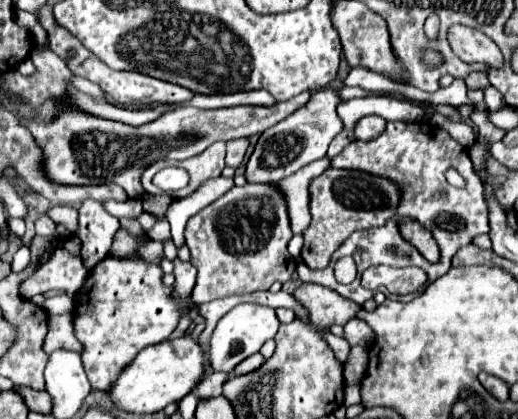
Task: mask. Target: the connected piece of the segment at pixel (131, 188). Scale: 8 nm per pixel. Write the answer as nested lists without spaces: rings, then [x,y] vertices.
[[[305,90],[305,92],[297,94],[297,96],[293,96],[289,102],[275,102],[273,106],[235,106],[235,108],[221,108],[221,110],[201,110],[201,108],[189,108],[189,106],[185,106],[185,108],[177,108],[177,110],[173,110],[173,112],[169,112],[169,114],[163,114],[161,118],[157,118],[157,120],[153,120],[153,122],[149,122],[149,124],[143,124],[143,126],[127,126],[127,124],[121,124],[121,122],[109,122],[109,120],[101,120],[101,118],[95,118],[95,116],[89,116],[89,114],[81,114],[81,112],[77,112],[77,110],[63,110],[63,112],[59,114],[59,118],[53,120],[51,124],[25,122],[25,120],[21,120],[21,124],[25,124],[25,126],[31,130],[31,134],[33,134],[35,140],[37,140],[37,144],[43,148],[43,152],[45,152],[45,172],[47,172],[47,176],[49,176],[53,182],[59,182],[59,184],[73,184],[73,186],[85,186],[85,184],[117,184],[117,186],[125,188],[125,192],[127,192],[133,200],[139,200],[139,198],[143,196],[141,174],[143,174],[145,166],[151,166],[151,164],[157,162],[157,160],[185,160],[185,158],[197,156],[197,154],[201,154],[205,148],[209,148],[213,142],[219,142],[219,140],[221,140],[221,142],[229,142],[229,140],[235,140],[235,138],[249,138],[249,136],[253,136],[253,134],[261,134],[261,132],[265,132],[267,128],[275,126],[277,122],[285,120],[285,118],[287,118],[289,114],[293,114],[299,106],[303,106],[309,98],[311,98],[311,92]]]

